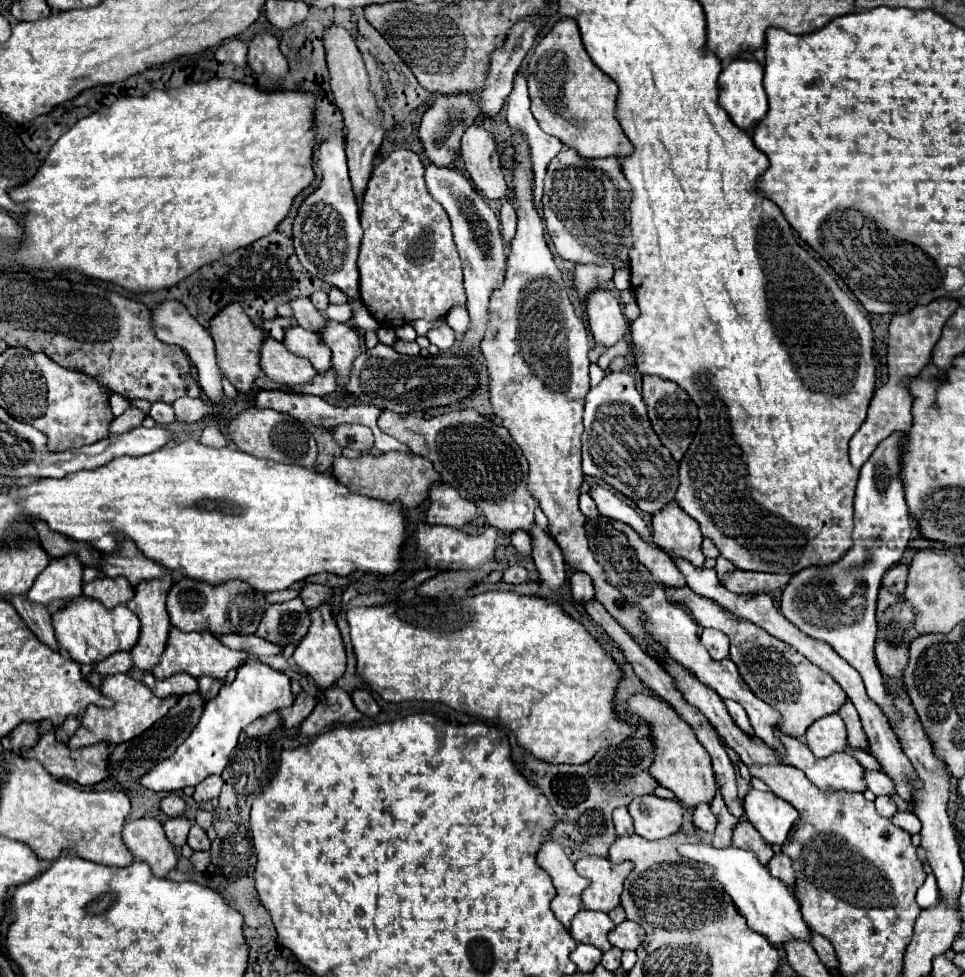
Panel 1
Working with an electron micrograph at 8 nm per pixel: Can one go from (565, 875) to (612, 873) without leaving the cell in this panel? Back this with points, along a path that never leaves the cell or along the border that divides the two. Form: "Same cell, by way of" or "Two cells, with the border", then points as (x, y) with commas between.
Two cells, with the border (575, 860), (576, 872), (580, 876), (583, 876), (584, 878), (588, 878), (588, 880), (590, 880), (590, 885), (582, 892), (581, 895), (583, 909)

